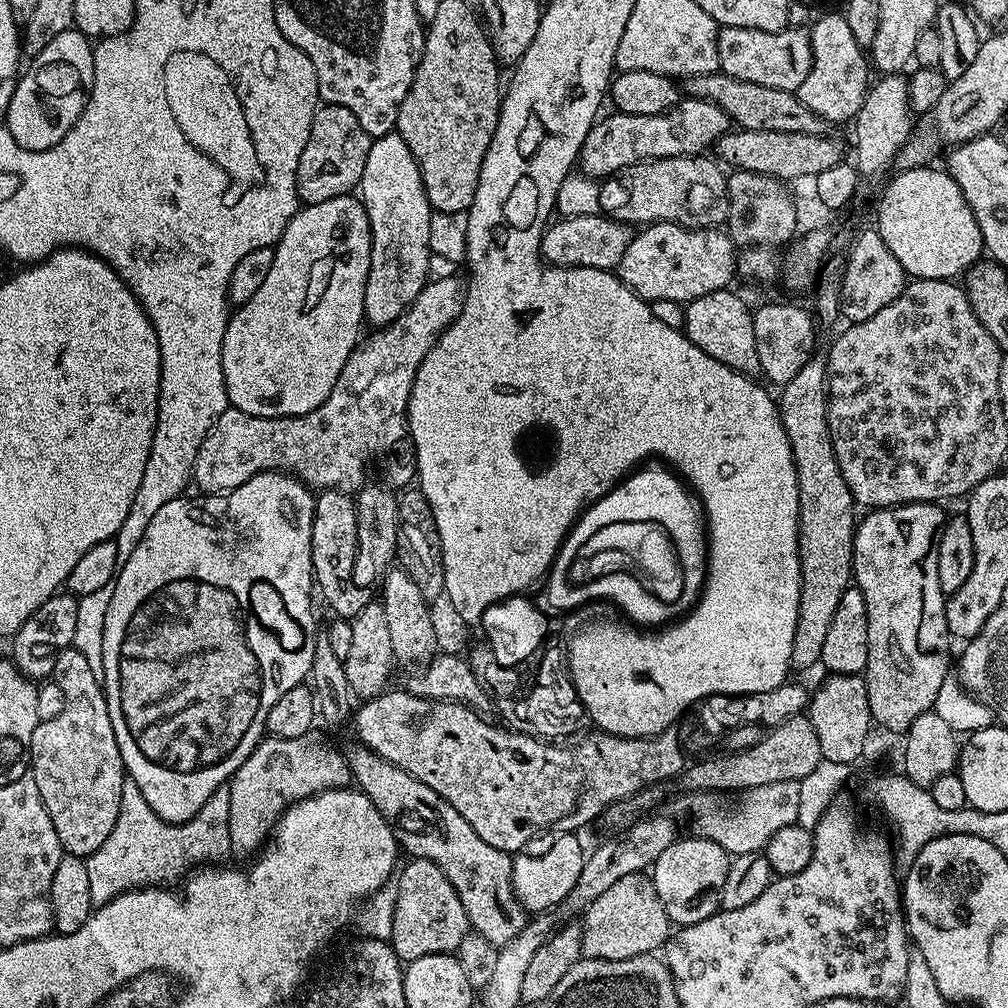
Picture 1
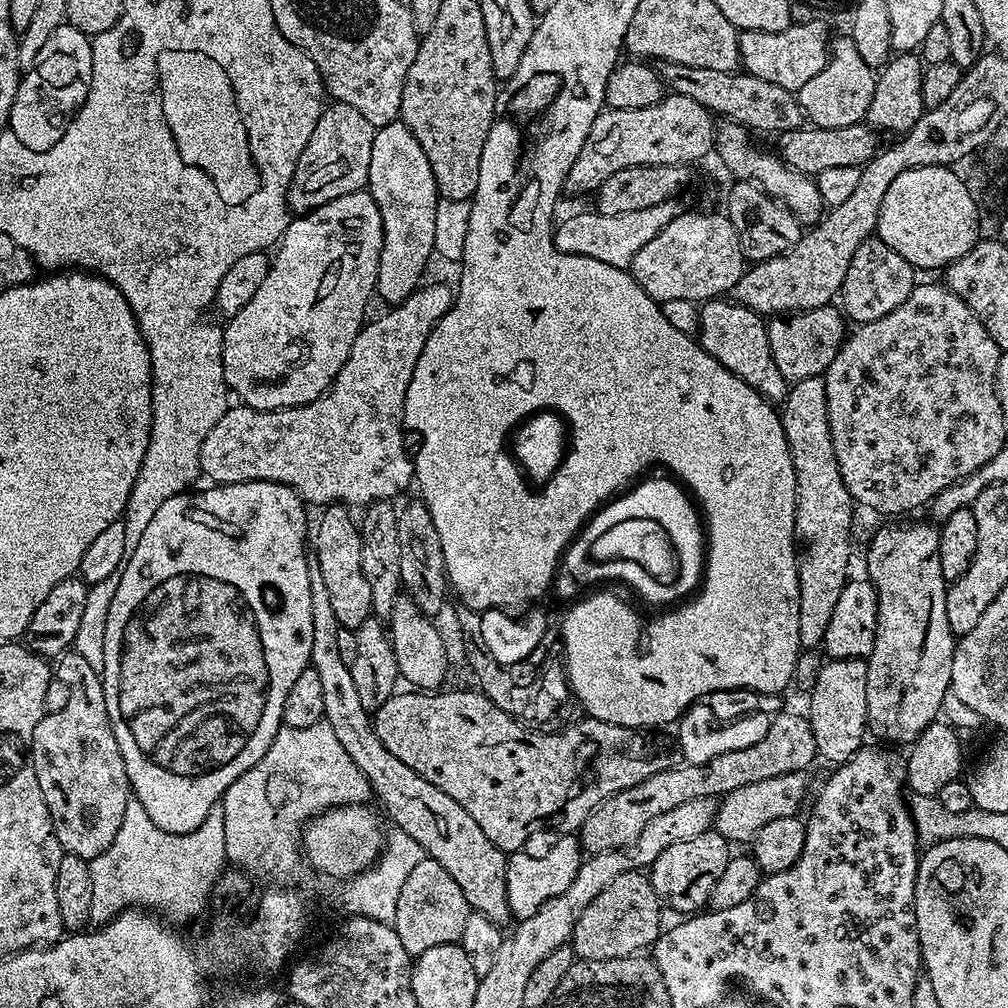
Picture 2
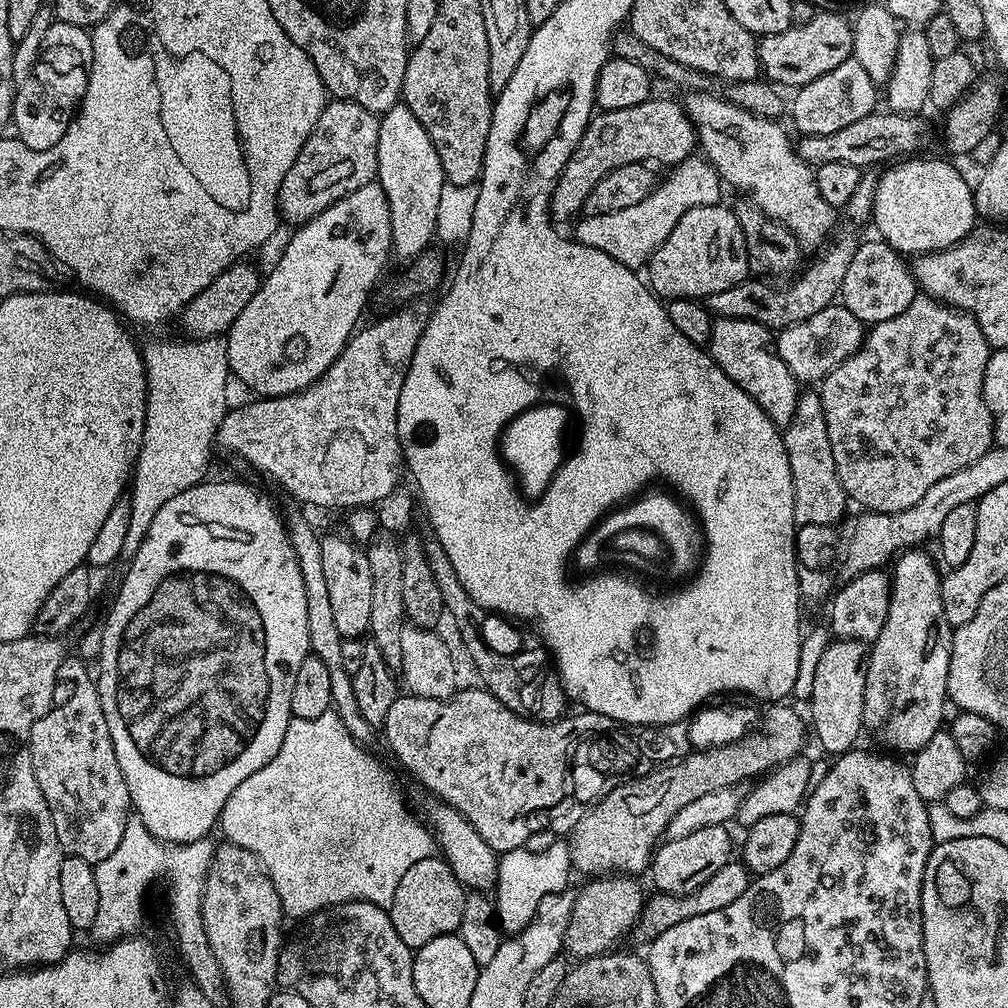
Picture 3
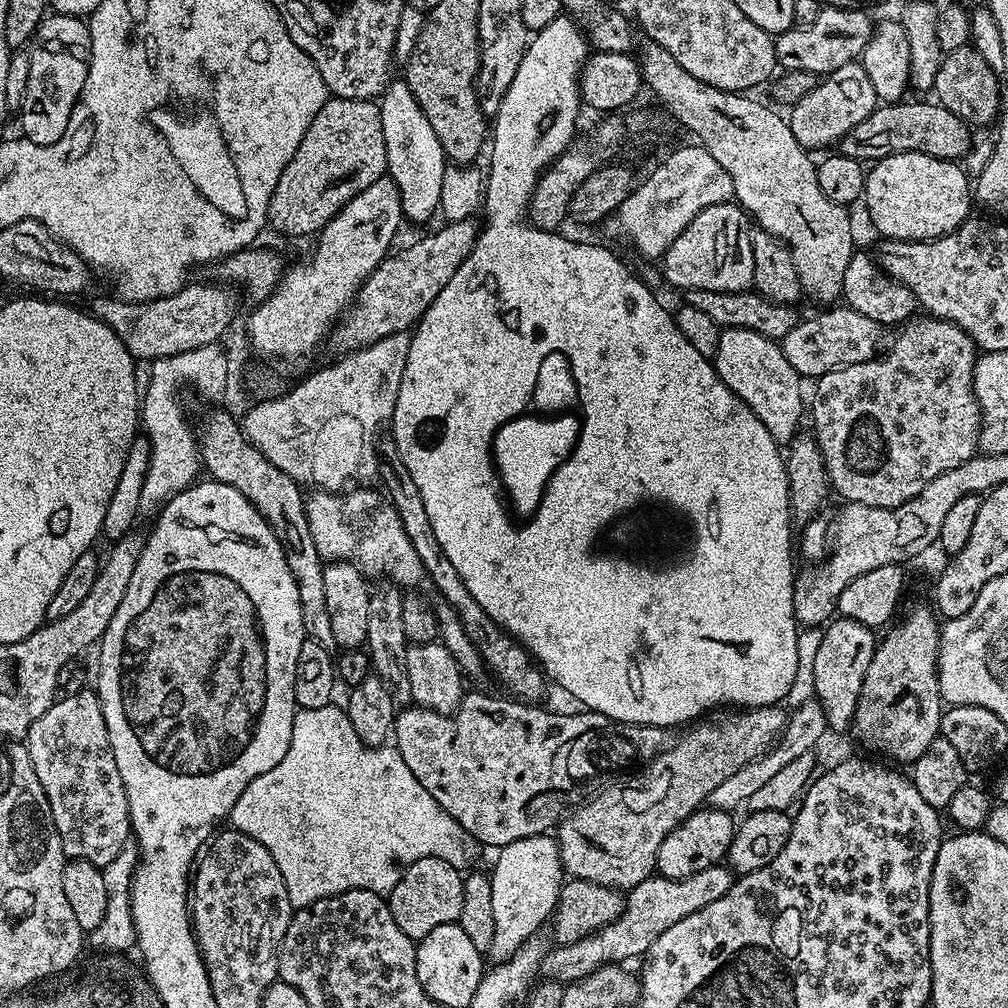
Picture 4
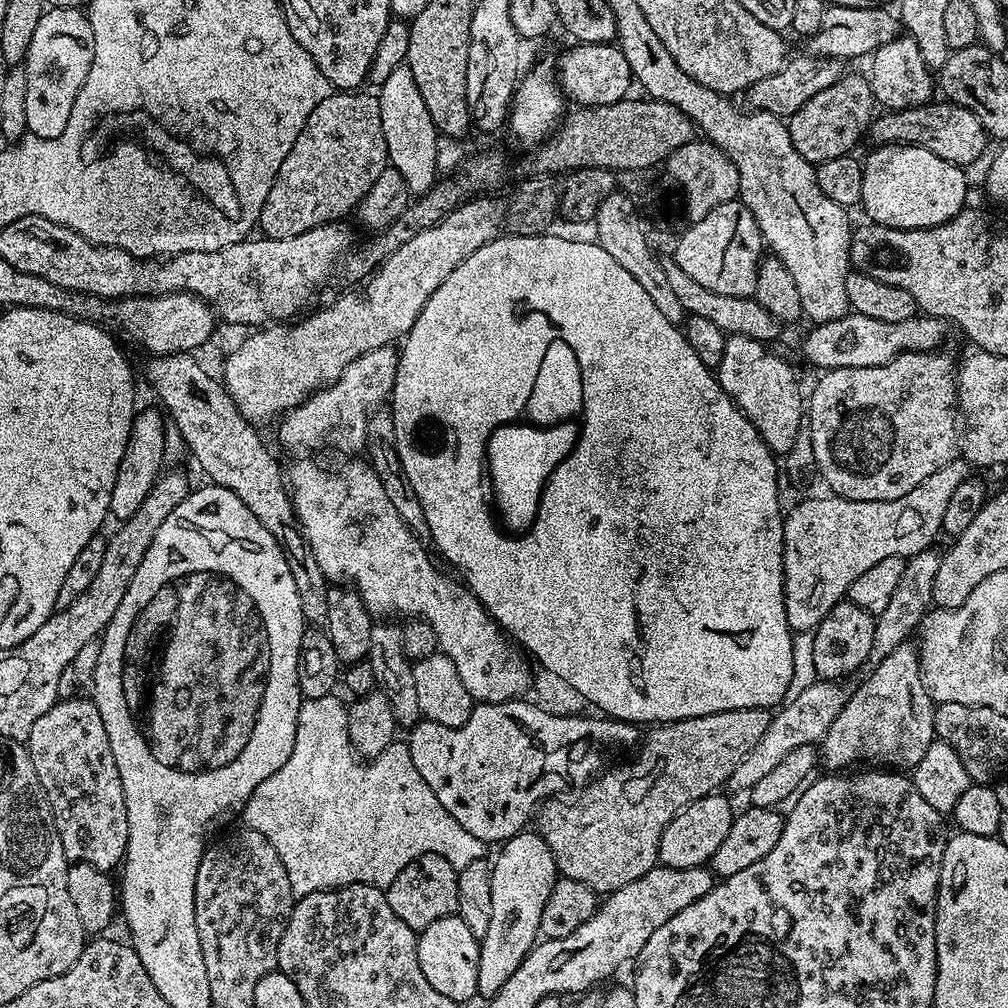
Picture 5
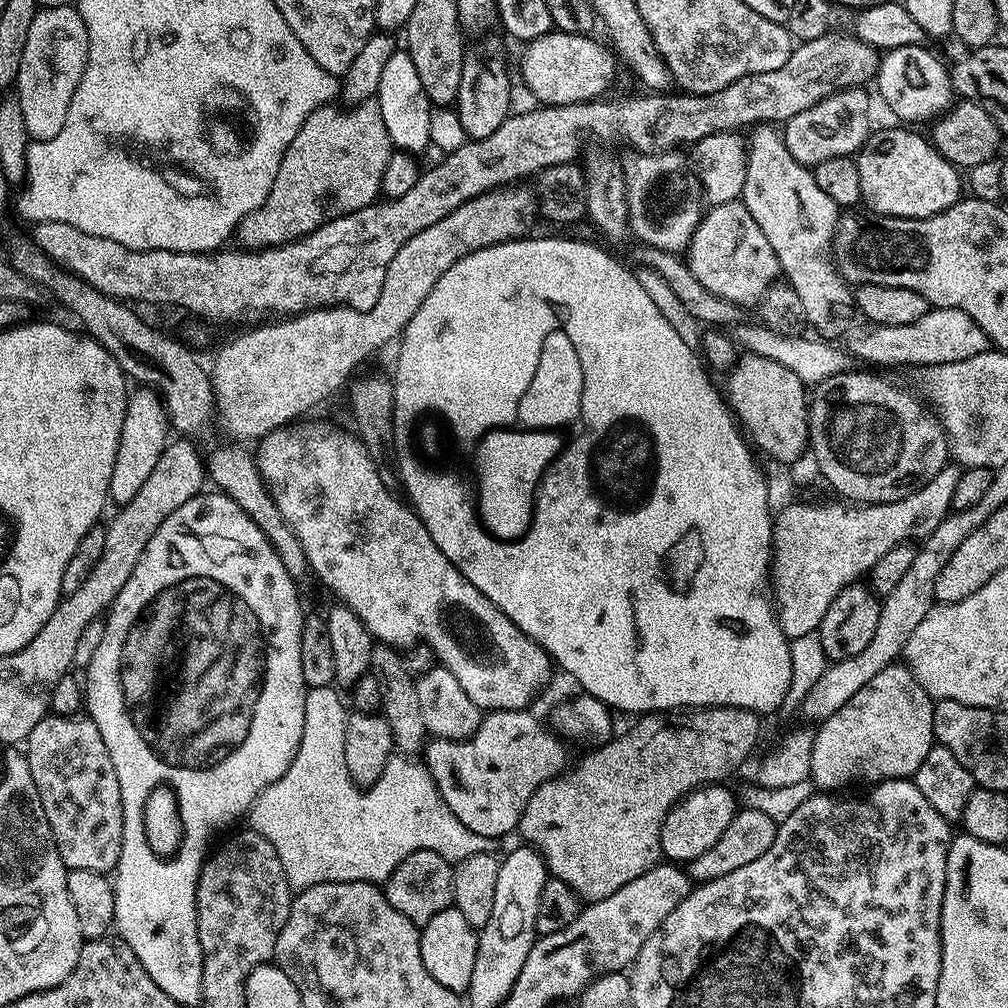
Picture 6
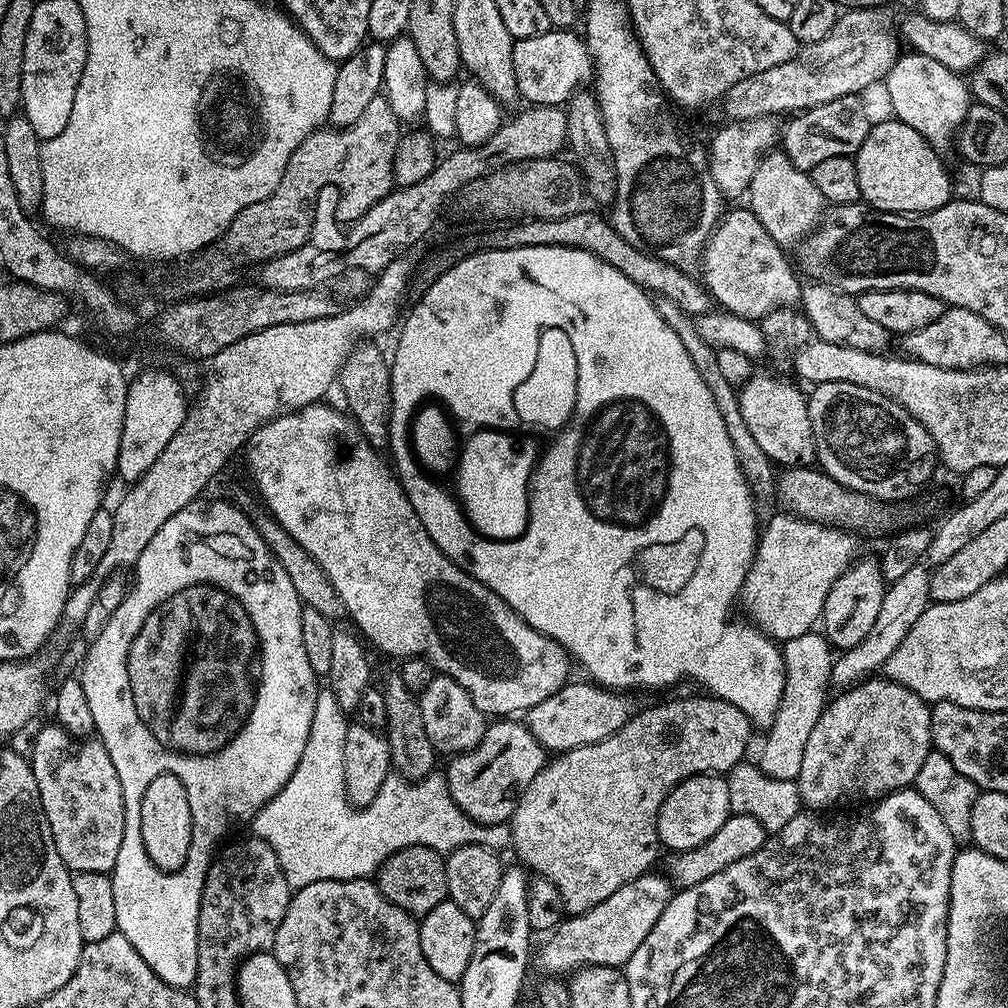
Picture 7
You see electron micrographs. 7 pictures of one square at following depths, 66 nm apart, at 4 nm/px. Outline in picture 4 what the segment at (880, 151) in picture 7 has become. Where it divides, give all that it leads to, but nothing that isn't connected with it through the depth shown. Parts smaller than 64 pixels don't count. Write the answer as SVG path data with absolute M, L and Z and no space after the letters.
M894 152L881 157L867 169L862 204L868 207L868 216L881 232L881 237L894 240L935 239L952 232L969 219L968 194L970 198L970 180L959 163L939 160L925 152Z

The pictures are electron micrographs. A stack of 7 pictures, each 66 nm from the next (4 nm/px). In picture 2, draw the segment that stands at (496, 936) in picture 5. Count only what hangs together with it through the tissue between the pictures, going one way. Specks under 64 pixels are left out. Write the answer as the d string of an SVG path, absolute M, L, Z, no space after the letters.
M561 835L553 848L545 850L541 856L531 856L528 850L517 850L507 857L506 899L509 913L517 921L538 914L540 907L550 898L562 894L578 874L582 863L582 845L575 835Z

